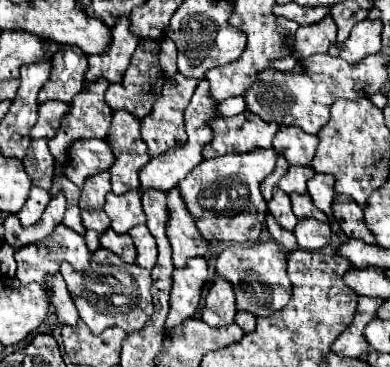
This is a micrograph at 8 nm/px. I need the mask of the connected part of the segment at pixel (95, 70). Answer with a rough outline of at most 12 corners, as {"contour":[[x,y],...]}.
{"contour":[[117,20],[111,48],[89,56],[85,84],[119,82],[139,40]]}

